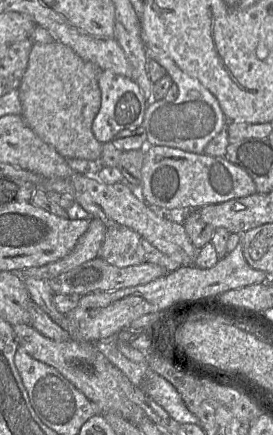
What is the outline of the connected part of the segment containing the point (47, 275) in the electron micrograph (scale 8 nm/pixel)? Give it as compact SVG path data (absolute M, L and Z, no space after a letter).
M92 218L87 231L79 238L74 249L66 257L41 267L23 269L16 273L19 273L22 278L32 277L44 281L55 278L98 257L105 232L106 226L103 222Z

